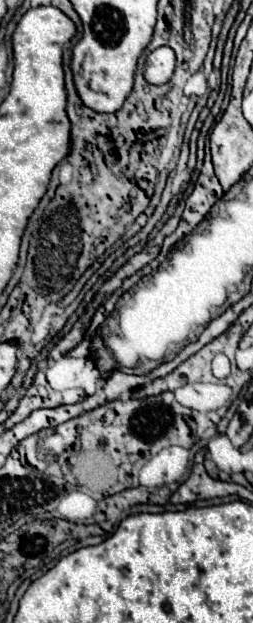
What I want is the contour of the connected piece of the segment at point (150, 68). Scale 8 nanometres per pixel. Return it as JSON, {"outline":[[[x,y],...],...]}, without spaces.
{"outline":[[[159,47],[149,53],[145,63],[145,79],[151,85],[163,85],[171,79],[175,69],[175,53],[171,47]]]}

